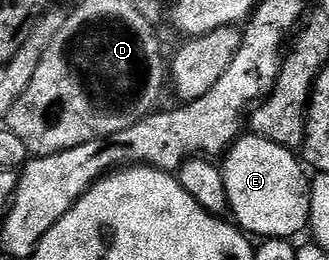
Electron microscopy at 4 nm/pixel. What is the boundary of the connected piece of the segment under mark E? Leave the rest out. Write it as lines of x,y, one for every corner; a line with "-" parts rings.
252,133
238,136
224,154
220,168
229,211
234,222
246,234
257,235
259,239
290,240
308,228
311,181
305,175
302,160
295,155
292,148
276,145

